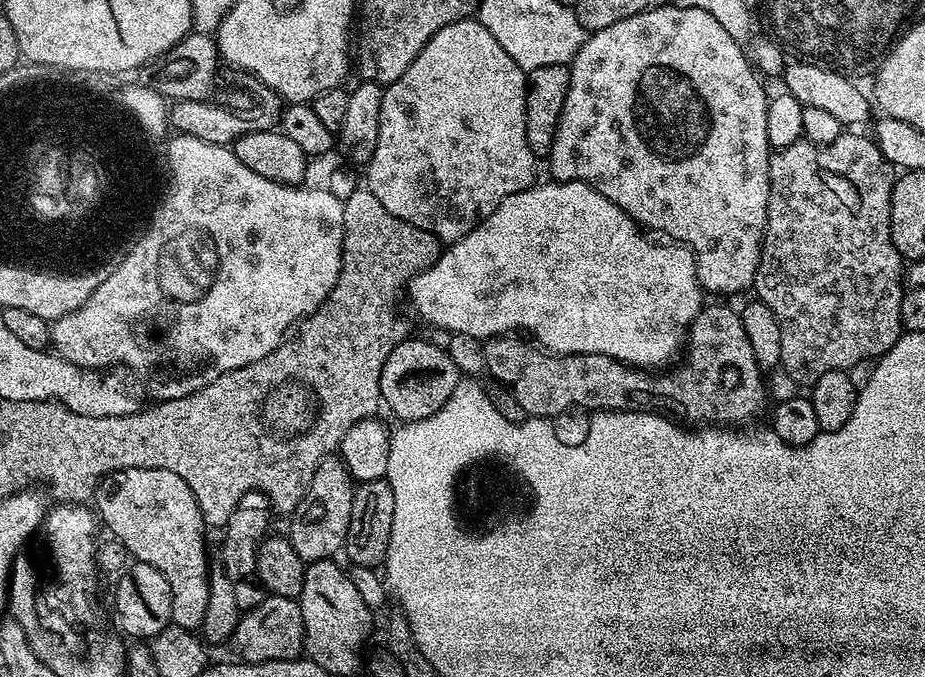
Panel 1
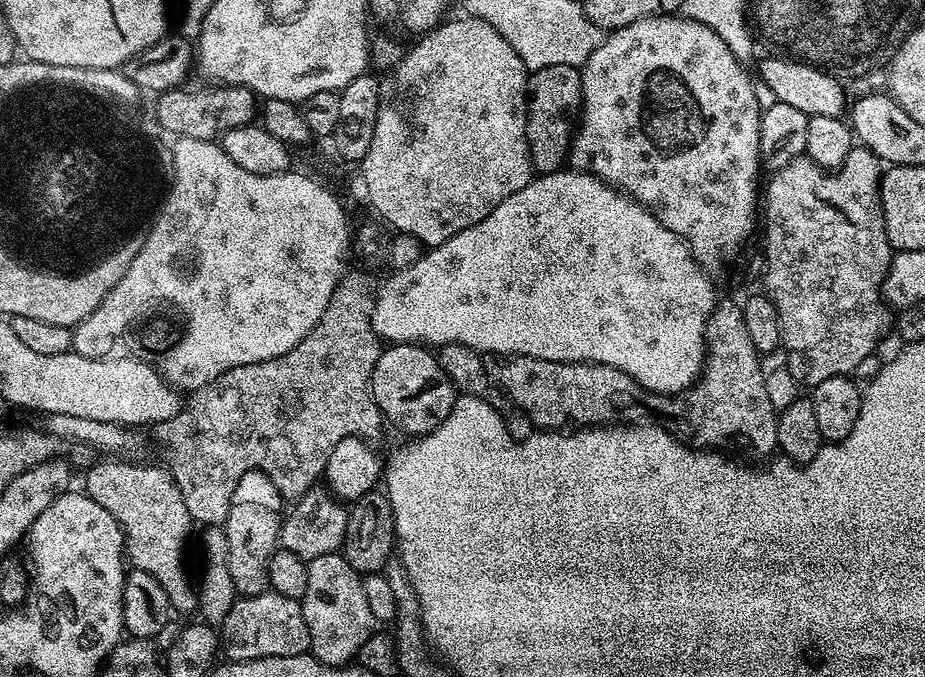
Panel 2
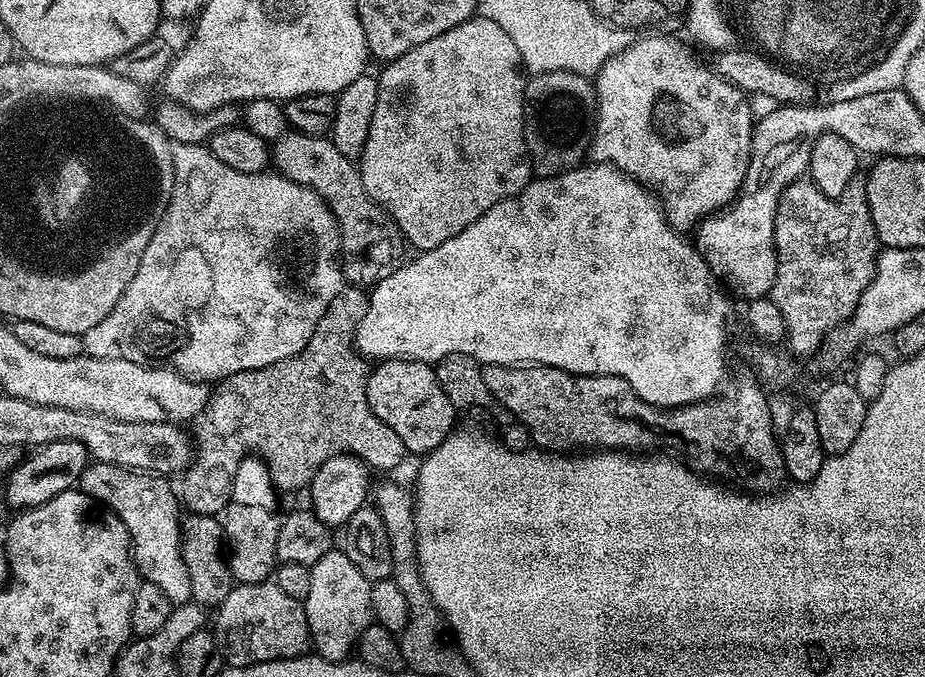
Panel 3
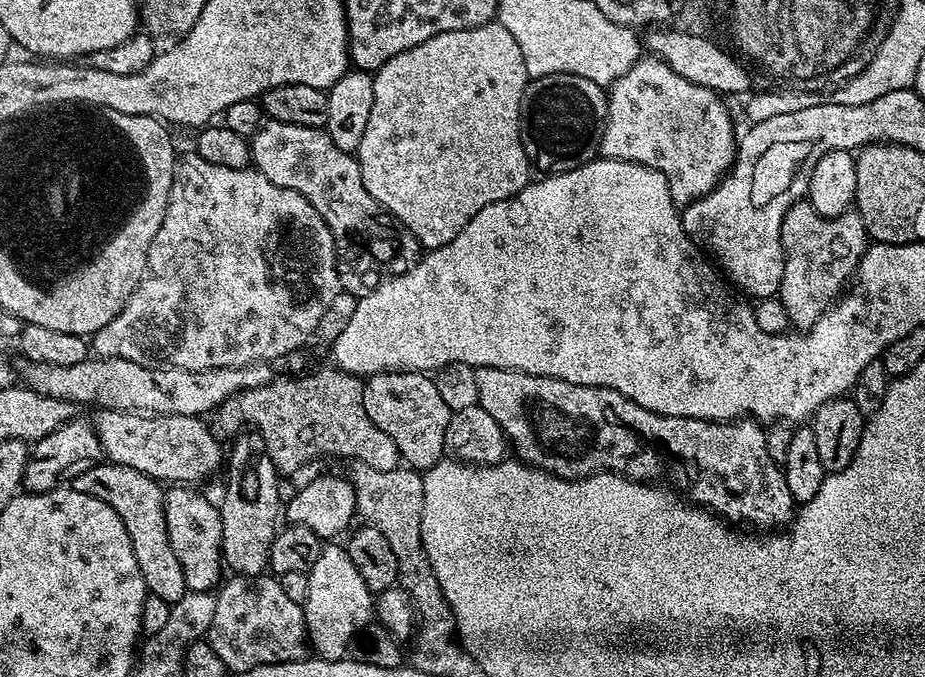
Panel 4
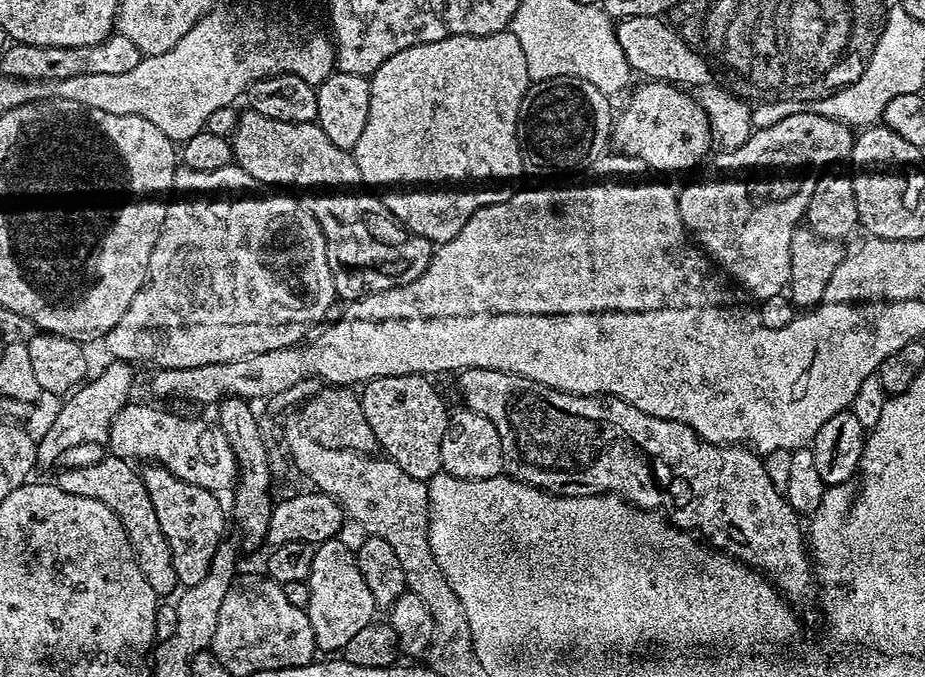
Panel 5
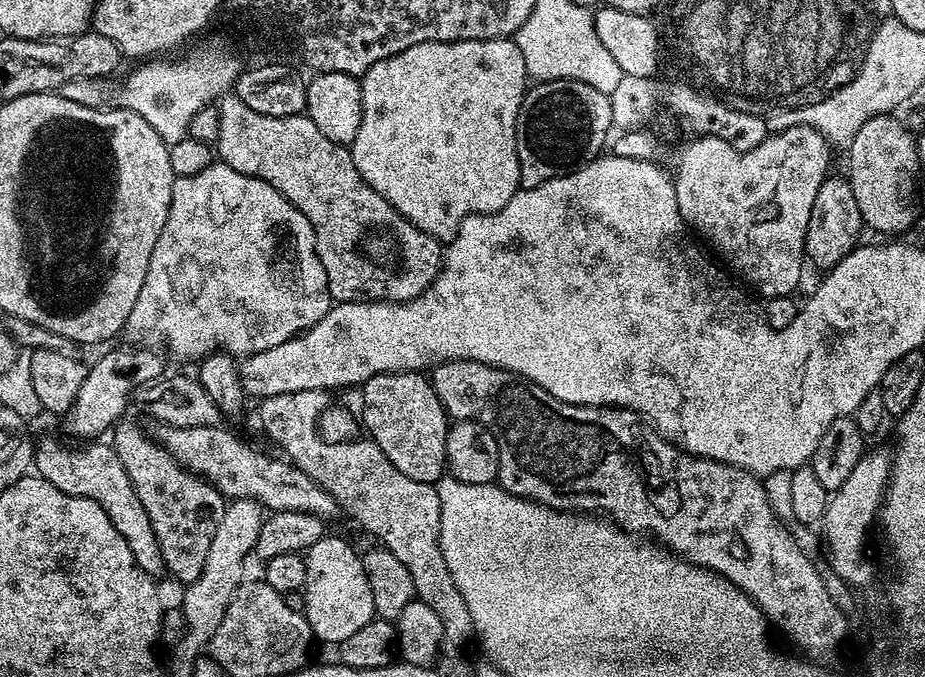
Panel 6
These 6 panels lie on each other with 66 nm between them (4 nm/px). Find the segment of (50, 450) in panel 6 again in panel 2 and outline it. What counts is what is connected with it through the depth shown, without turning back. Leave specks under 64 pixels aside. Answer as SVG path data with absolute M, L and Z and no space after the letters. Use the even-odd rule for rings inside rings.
M100 458L100 461L84 476L83 491L98 506L106 506L110 514L120 523L120 529L124 532L126 556L132 568L142 568L149 572L157 582L166 590L168 602L173 613L197 611L196 584L188 577L188 564L184 561L183 548L188 544L188 535L192 532L194 521L186 510L186 502L180 493L180 487L171 471L160 468L147 468L144 464L127 464L124 458Z

